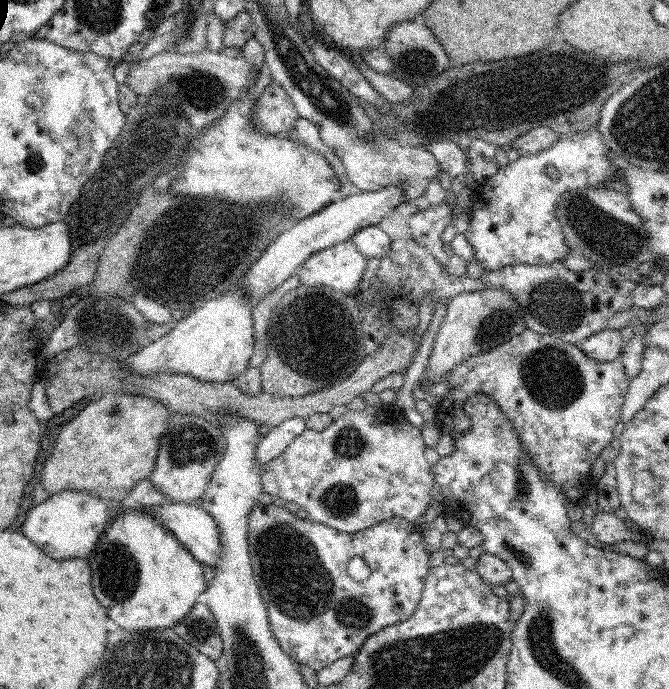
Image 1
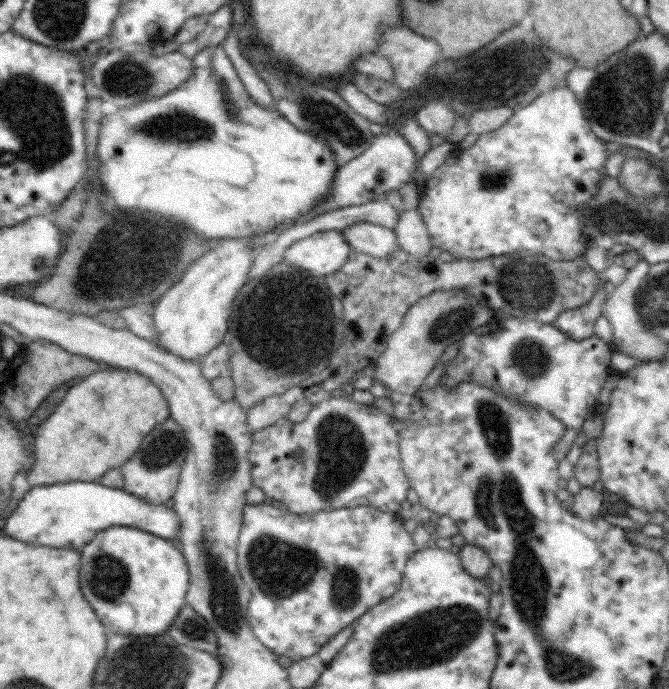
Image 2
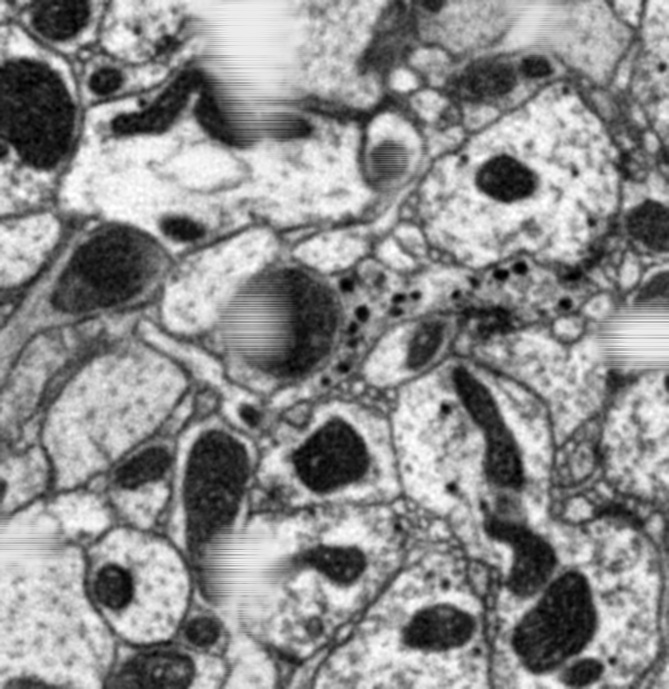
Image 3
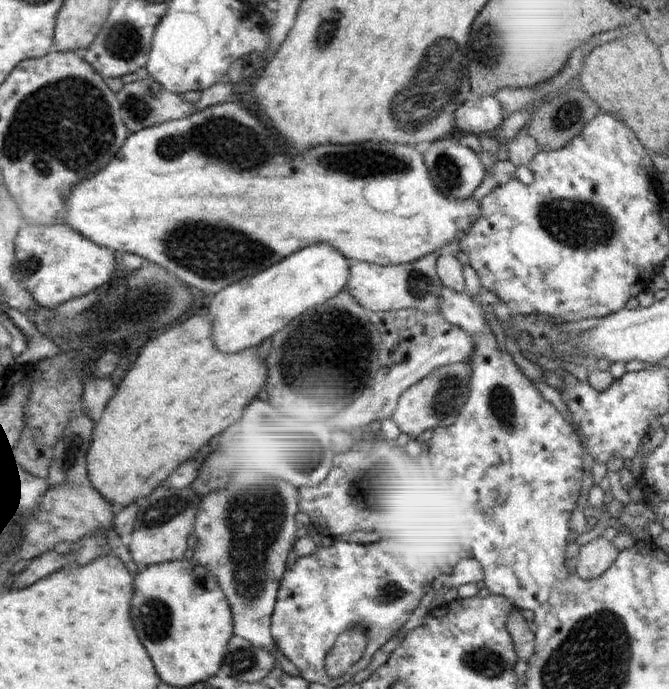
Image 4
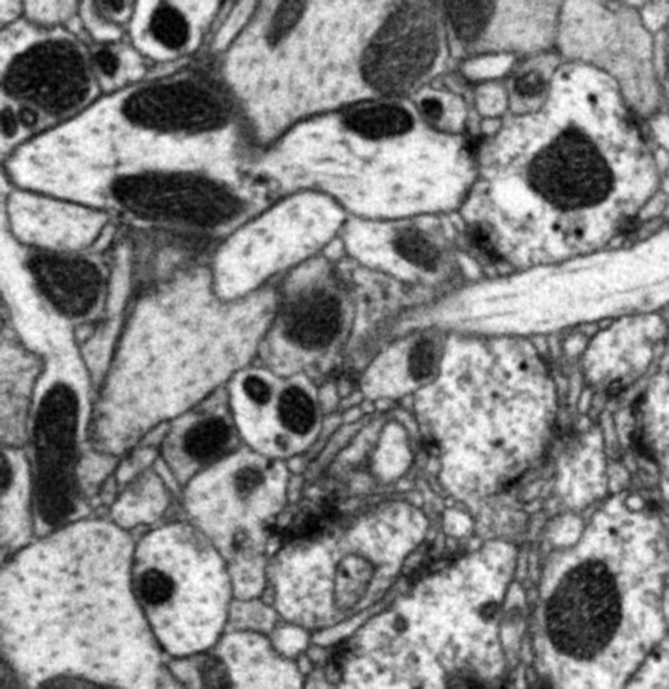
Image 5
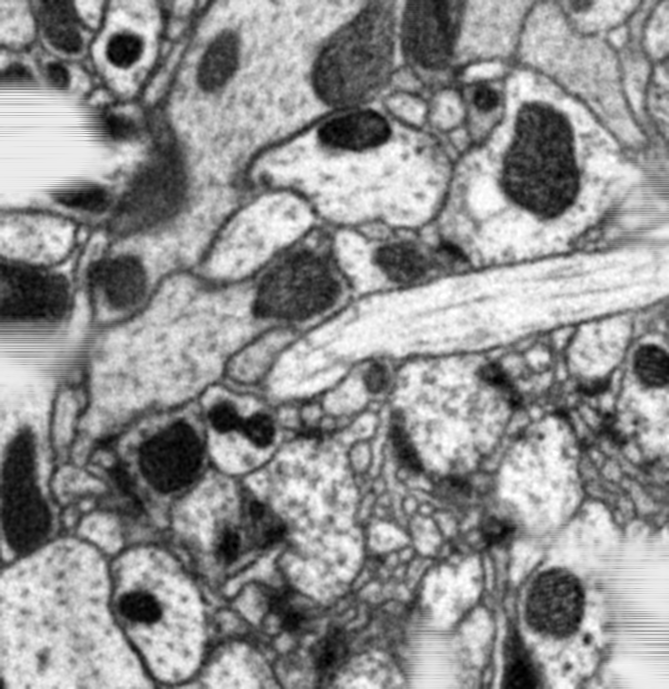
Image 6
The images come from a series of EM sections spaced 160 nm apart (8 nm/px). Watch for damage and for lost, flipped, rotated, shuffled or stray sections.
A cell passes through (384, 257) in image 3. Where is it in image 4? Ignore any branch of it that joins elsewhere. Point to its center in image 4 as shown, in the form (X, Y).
(608, 661)

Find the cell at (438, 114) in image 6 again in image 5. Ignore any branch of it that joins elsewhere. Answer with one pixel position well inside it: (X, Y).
(491, 99)

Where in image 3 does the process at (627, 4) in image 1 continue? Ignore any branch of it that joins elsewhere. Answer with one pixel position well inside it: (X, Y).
(587, 35)

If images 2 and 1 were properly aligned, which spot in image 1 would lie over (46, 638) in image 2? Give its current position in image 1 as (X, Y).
(59, 640)

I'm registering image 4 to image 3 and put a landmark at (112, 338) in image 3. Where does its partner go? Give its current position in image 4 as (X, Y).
(155, 365)

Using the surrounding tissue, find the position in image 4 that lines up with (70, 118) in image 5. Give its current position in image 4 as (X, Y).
(85, 158)

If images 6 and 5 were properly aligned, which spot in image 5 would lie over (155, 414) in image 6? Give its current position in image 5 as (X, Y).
(186, 401)

